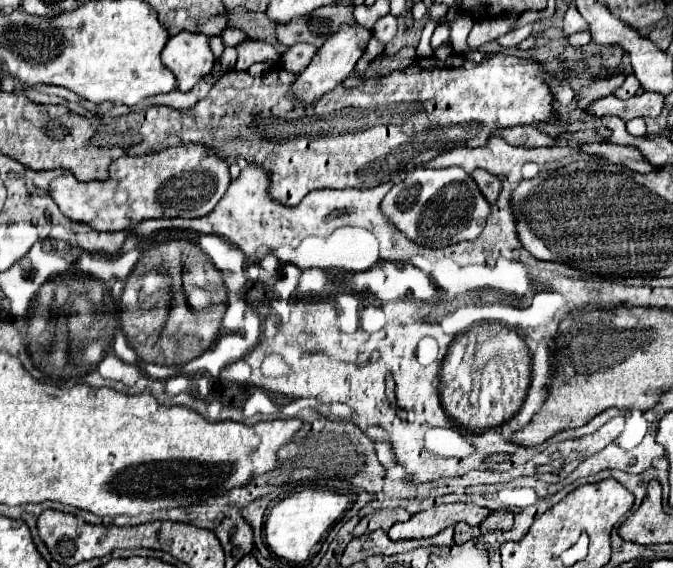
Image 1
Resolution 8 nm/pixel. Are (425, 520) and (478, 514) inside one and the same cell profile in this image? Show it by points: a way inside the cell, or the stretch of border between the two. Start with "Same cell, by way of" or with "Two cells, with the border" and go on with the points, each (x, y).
Same cell, by way of (472, 517)

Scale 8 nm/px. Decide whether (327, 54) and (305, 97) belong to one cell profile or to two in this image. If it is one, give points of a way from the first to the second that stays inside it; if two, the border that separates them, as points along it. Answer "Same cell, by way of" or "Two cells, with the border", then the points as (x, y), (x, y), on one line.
Same cell, by way of (309, 93)

